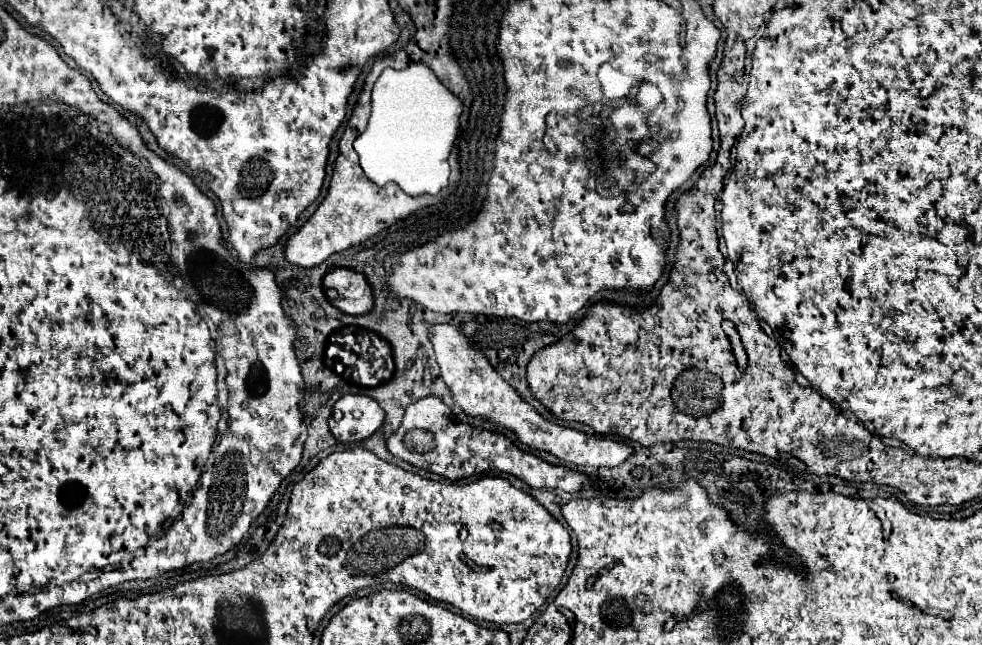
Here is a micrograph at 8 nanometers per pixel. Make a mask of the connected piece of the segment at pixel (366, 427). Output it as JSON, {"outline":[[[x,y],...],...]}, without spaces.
{"outline":[[[343,394],[329,418],[329,428],[339,442],[359,442],[377,432],[385,412],[365,394]]]}

